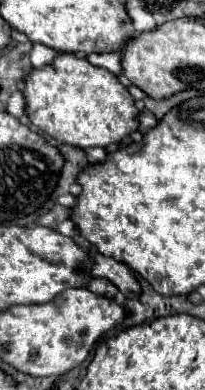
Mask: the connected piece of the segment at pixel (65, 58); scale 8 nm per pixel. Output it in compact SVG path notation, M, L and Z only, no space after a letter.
M60 53L52 63L30 69L22 95L26 99L26 115L34 127L60 143L80 149L116 147L138 129L136 115L140 111L134 107L136 101L120 79L74 53Z

